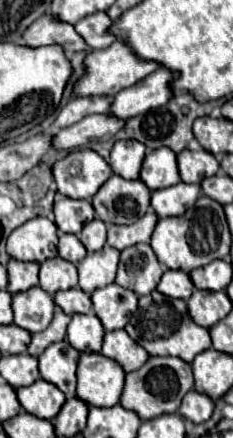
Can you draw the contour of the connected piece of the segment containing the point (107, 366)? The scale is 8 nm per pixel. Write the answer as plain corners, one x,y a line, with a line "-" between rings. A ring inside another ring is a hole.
82,354
78,362
76,398
88,406
116,406
124,388
124,370
102,354

